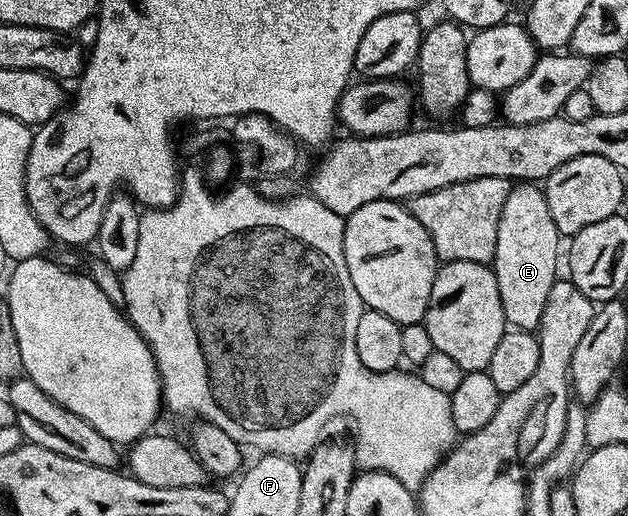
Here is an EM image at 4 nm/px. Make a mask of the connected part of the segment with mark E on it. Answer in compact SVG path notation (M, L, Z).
M532 182L513 185L498 220L497 241L492 269L498 282L505 321L511 327L533 331L539 327L550 288L558 279L558 246L562 243L539 185Z

